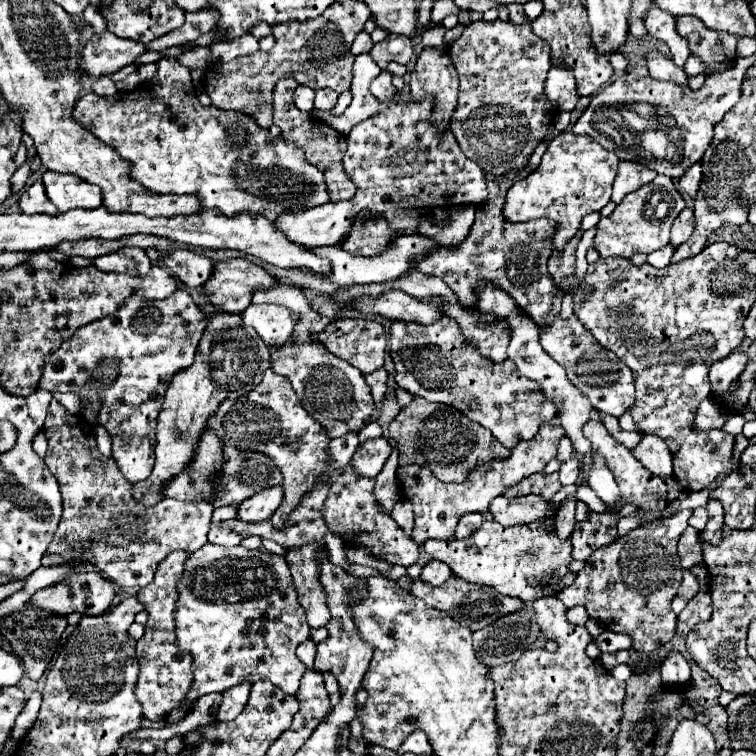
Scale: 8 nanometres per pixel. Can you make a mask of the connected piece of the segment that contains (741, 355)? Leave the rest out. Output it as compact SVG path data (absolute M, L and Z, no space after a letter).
M732 352L728 358L712 364L710 368L710 382L712 382L712 394L718 396L728 390L730 382L744 372L744 366L748 362L746 352Z

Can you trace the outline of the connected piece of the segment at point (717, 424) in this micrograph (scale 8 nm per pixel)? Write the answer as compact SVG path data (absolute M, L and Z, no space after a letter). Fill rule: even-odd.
M706 398L700 402L700 408L694 416L692 428L696 430L712 430L712 428L722 428L724 422L728 420L728 414L716 404L712 398Z

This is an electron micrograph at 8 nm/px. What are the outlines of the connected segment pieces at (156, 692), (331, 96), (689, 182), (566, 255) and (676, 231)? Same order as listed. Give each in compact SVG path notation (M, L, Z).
M176 550L164 558L158 566L154 580L138 592L140 602L146 606L150 614L146 622L146 632L136 644L136 658L140 662L140 678L136 684L136 698L142 704L142 716L150 722L164 722L164 716L172 712L172 708L184 708L186 694L192 686L192 656L188 652L176 648L176 580L180 580L180 572L184 572L184 562L188 552Z
M324 88L324 90L316 90L316 100L314 100L314 106L318 110L332 110L336 106L336 100L338 100L338 94Z
M694 164L694 166L680 178L680 186L682 186L692 198L696 198L700 180L702 180L702 166L700 166L700 164Z
M578 232L564 246L564 252L554 252L548 262L548 272L562 292L570 292L570 280L574 278L574 270L576 270L576 246L580 242L580 236L582 232Z
M684 208L684 210L678 214L678 218L674 220L674 224L672 224L670 244L672 244L672 246L684 244L684 242L690 238L692 230L694 230L694 212L692 212L690 208Z

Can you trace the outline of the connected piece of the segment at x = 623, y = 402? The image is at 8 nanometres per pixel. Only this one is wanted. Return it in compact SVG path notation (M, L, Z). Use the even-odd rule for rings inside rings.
M560 316L552 326L540 328L540 344L542 348L566 370L566 376L592 400L592 406L608 416L620 418L634 404L634 378L630 368L620 362L612 350L606 350L596 344L594 336L580 324L576 316L562 320Z

